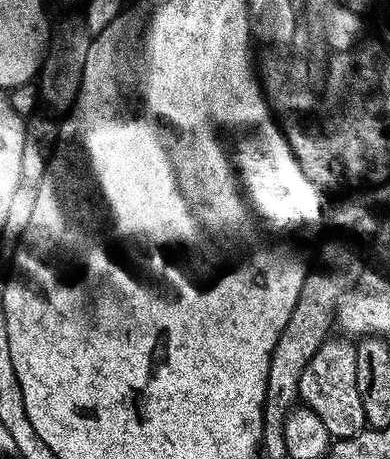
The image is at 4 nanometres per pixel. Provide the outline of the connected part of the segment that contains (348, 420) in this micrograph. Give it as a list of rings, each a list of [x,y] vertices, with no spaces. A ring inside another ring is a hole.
[[[344,336],[329,337],[310,356],[300,381],[299,401],[308,406],[326,424],[333,440],[353,438],[368,426],[366,412],[362,409],[362,396],[358,396],[358,364],[355,345]]]

